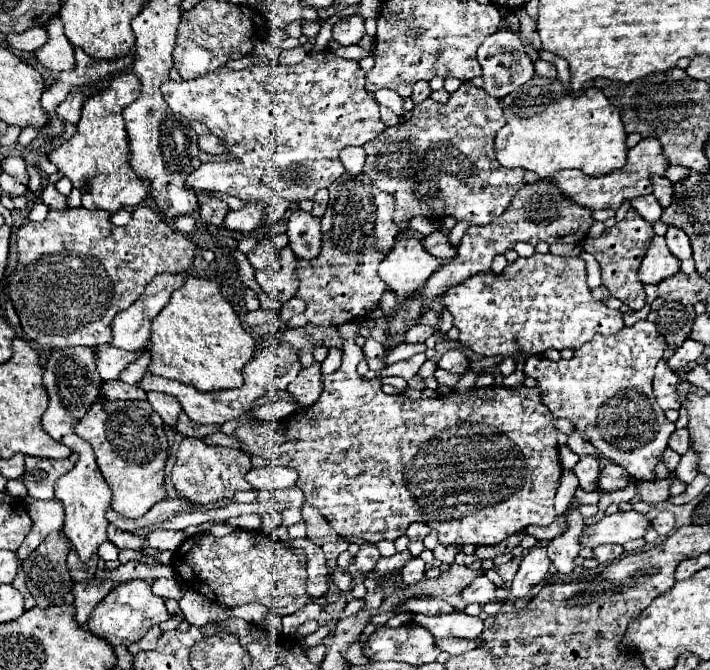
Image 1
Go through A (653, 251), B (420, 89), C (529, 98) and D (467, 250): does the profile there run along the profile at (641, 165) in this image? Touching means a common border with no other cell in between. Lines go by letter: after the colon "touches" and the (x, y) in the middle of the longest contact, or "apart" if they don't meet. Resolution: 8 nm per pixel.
A: apart
B: apart
C: touches (593, 175)
D: touches (569, 197)

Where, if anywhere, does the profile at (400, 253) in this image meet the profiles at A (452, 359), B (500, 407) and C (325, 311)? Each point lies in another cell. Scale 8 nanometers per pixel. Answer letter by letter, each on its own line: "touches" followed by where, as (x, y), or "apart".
A: apart
B: apart
C: touches (383, 260)

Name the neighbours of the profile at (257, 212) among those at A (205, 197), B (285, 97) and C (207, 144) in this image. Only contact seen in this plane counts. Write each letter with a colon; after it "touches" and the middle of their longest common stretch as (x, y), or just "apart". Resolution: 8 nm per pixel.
A: touches (223, 219)
B: touches (256, 202)
C: apart

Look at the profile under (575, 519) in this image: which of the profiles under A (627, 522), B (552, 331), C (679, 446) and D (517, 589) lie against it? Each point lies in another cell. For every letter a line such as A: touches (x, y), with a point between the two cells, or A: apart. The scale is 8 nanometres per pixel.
A: touches (579, 537)
B: apart
C: apart
D: touches (547, 556)

